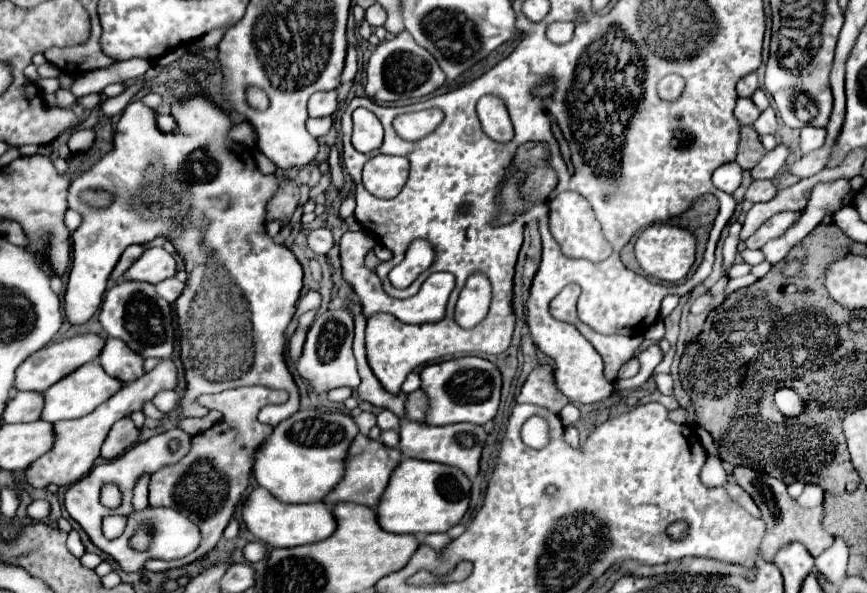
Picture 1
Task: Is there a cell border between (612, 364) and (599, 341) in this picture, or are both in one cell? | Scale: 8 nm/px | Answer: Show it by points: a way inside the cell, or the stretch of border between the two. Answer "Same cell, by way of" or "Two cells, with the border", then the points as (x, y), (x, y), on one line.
Same cell, by way of (612, 347)

